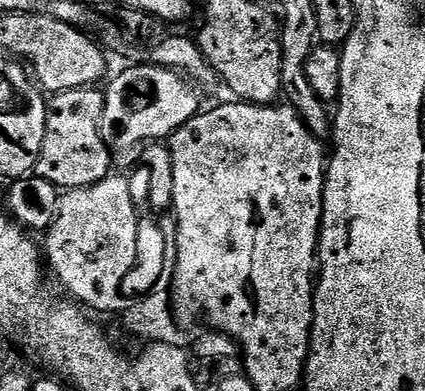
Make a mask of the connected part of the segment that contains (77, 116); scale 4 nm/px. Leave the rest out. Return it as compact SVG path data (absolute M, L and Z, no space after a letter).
M97 86L60 91L49 100L44 145L36 168L37 178L60 189L75 191L96 185L112 174L110 151L100 129L105 100L105 94Z

